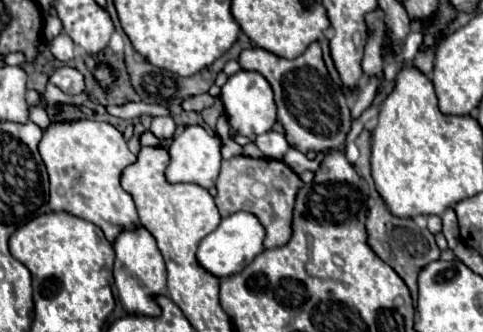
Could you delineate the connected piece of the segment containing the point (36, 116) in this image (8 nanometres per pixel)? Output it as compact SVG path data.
M33 107L31 113L29 113L29 117L31 117L31 121L37 123L41 129L51 123L51 117L49 117L49 113L47 113L43 107Z

